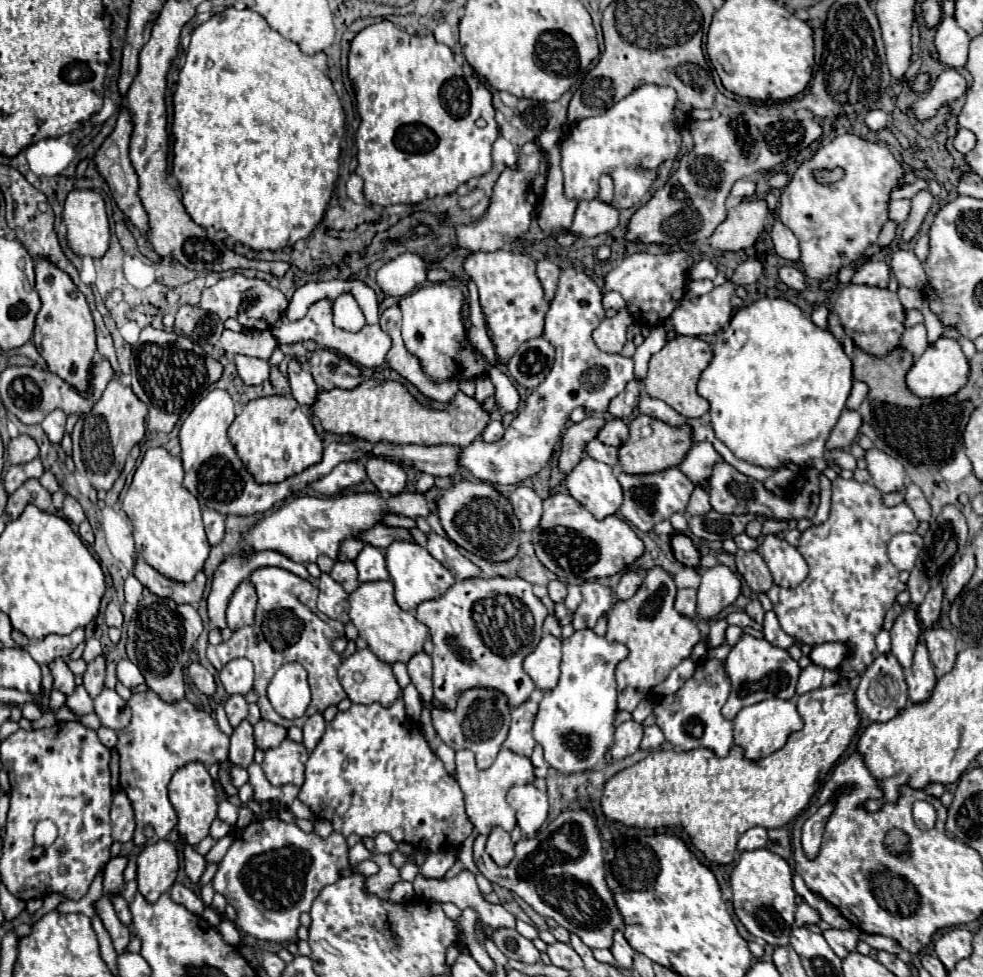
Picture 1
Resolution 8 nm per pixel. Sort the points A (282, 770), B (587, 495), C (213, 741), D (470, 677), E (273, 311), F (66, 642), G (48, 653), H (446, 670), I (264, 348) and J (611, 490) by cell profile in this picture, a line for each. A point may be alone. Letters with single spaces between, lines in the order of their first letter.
A
B J
C
D H
E
F G
I

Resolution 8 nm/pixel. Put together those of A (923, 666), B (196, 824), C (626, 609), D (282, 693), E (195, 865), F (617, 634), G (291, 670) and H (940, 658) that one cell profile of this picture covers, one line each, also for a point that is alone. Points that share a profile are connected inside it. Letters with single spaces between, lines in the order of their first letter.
A
B
C F
D G
E
H

